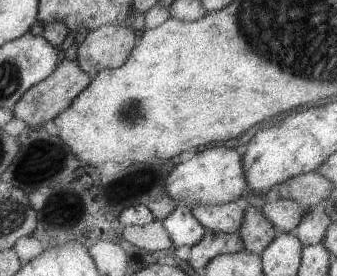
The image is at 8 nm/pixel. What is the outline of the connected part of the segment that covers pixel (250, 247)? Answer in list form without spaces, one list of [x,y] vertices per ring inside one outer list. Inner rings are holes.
[[[253,205],[244,210],[242,224],[237,233],[245,250],[260,255],[265,246],[277,237],[280,231],[273,227],[273,224],[262,214],[261,209]]]

